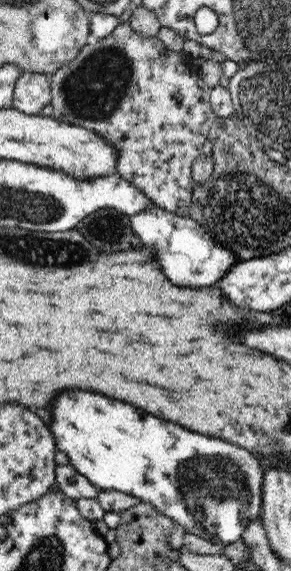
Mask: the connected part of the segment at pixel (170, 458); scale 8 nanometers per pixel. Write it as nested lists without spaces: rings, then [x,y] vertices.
[[[86,390],[60,392],[49,411],[51,422],[48,425],[57,450],[64,452],[69,458],[69,464],[100,490],[119,490],[141,501],[150,502],[175,524],[181,524],[187,533],[216,545],[228,546],[242,538],[245,527],[242,512],[245,509],[252,521],[260,519],[261,484],[265,468],[248,449],[225,440],[216,440],[212,436],[190,432],[178,424],[144,414],[130,404]]]

